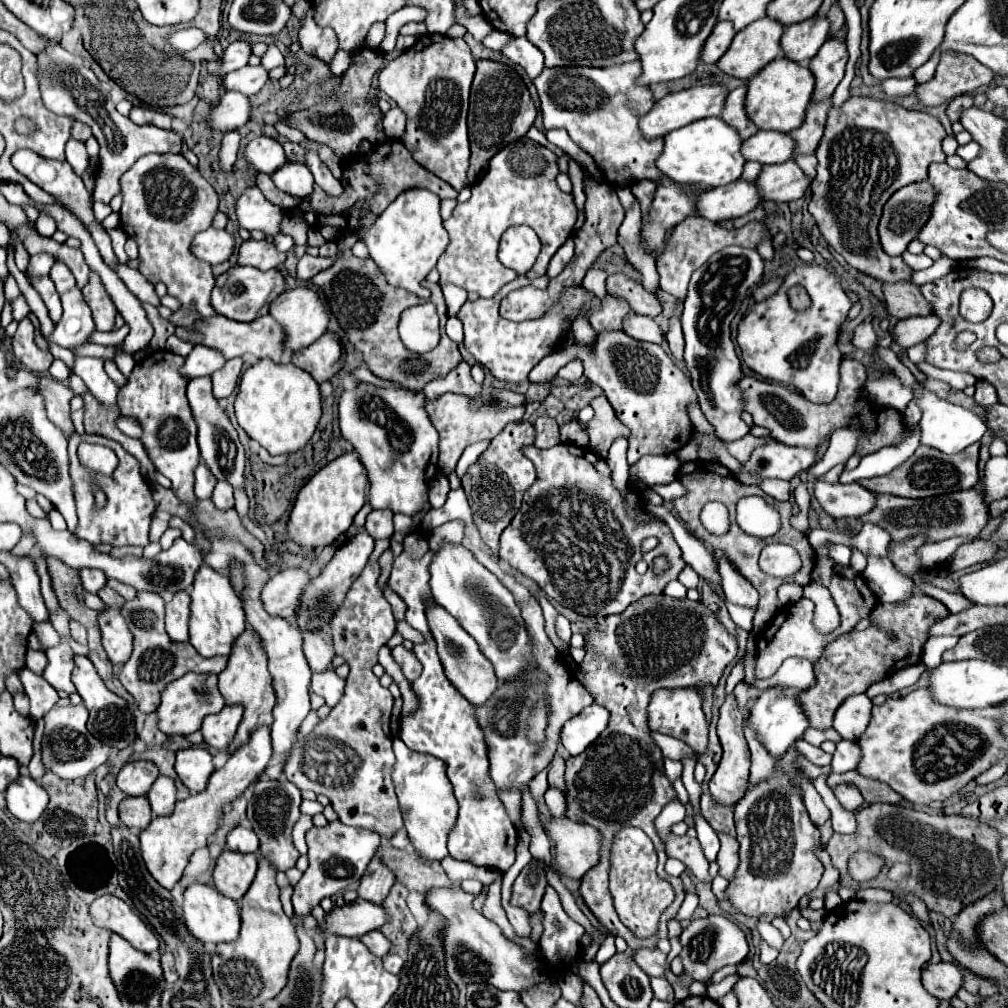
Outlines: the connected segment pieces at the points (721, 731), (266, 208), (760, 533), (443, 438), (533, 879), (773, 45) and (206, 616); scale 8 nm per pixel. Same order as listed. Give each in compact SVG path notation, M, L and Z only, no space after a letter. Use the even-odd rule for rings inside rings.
M728 694L726 702L720 708L720 720L718 720L718 738L724 748L724 756L722 756L722 762L720 762L716 774L712 776L712 780L708 784L712 800L716 800L722 806L734 806L746 794L748 776L750 776L750 750L748 750L742 730L744 730L744 716L736 706L734 694Z
M254 186L246 188L236 200L238 222L246 230L258 230L266 236L276 236L280 232L280 222L284 218L284 210L274 206L264 198L264 194Z
M760 496L742 498L738 502L736 520L744 532L763 539L773 536L780 528L780 516L776 508L766 504L766 500Z
M442 394L434 402L426 402L426 412L434 424L434 428L440 434L440 460L438 466L442 468L444 474L450 474L456 468L456 462L460 460L462 452L466 446L478 442L478 440L492 440L508 422L518 422L524 416L524 406L516 408L506 408L506 410L496 410L494 406L480 406L476 410L470 408L470 398L462 394Z
M530 860L522 868L522 872L518 874L518 878L512 886L510 904L524 908L528 914L534 914L540 910L540 902L542 902L546 886L548 886L548 882L546 882L544 862Z
M760 18L740 30L728 52L718 60L724 74L748 80L758 74L766 64L782 56L780 36L784 26L770 18Z
M200 566L194 574L194 584L190 590L190 644L206 658L210 656L228 656L232 650L234 640L244 632L246 618L242 610L240 598L234 594L230 580L224 574L218 574L216 570L210 570L210 566Z

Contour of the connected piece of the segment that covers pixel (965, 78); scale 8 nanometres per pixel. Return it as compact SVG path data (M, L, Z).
M944 52L936 68L936 76L926 84L918 84L916 94L926 108L940 106L954 96L974 94L990 86L992 78L992 70L978 64L974 56Z

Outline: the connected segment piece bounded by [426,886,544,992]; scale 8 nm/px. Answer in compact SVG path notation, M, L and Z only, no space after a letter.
M460 886L434 888L426 894L426 904L430 910L442 914L442 942L446 956L446 972L456 984L492 984L498 990L516 990L522 992L538 982L544 982L536 960L526 958L526 952L504 938L502 930L482 912L472 908L472 894L466 894Z

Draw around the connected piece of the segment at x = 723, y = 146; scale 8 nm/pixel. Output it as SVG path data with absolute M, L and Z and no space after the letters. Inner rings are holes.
M702 118L690 126L682 126L664 136L664 150L656 160L656 168L678 184L722 186L740 178L744 158L740 154L740 136L722 118Z

